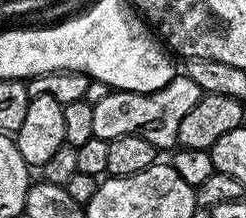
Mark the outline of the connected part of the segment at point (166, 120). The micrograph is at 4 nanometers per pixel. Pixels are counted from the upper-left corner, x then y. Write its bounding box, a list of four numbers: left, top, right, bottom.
[93,75,203,151]

